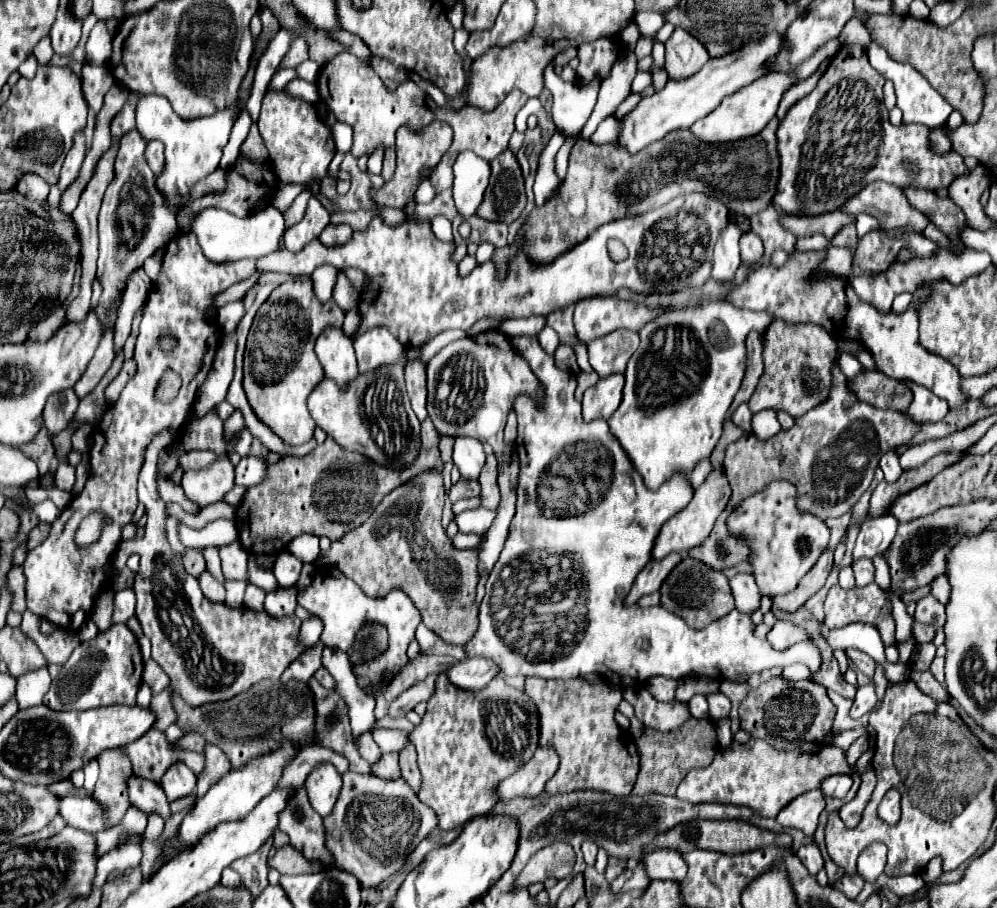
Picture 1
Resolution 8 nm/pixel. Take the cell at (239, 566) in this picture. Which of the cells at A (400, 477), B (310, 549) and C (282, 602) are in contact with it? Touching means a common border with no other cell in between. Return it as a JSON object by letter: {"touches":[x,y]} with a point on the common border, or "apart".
{"A":{"touches":[243,547]},"B":"apart","C":"apart"}

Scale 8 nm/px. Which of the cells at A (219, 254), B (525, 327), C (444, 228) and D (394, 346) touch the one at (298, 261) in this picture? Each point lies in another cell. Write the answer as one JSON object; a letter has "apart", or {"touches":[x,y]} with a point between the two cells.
{"A":{"touches":[266,255]},"B":{"touches":[525,317]},"C":{"touches":[438,237]},"D":{"touches":[391,334]}}

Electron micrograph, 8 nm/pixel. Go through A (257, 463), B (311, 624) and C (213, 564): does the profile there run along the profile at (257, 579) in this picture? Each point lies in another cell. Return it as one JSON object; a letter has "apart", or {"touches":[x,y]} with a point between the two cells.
{"A":"apart","B":"apart","C":"apart"}

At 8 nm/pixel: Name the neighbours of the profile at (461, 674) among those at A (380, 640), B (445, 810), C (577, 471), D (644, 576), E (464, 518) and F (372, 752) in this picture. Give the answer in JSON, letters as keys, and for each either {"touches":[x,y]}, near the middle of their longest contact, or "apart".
{"A":"apart","B":{"touches":[469,689]},"C":{"touches":[488,658]},"D":"apart","E":"apart","F":"apart"}

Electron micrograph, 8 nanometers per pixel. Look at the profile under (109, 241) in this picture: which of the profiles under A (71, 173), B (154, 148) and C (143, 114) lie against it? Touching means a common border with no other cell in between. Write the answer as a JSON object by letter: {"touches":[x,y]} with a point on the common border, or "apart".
{"A":"apart","B":{"touches":[146,158]},"C":{"touches":[140,134]}}

